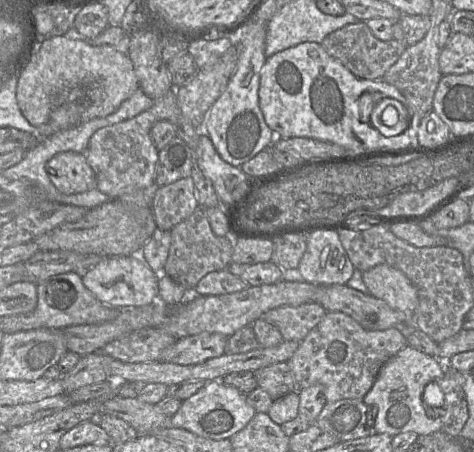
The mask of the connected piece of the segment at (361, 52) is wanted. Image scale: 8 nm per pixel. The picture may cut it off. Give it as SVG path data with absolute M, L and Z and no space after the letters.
M365 21L348 24L328 34L321 42L329 55L338 59L356 77L361 79L382 79L385 72L399 59L408 46L396 39L382 41L376 38Z

